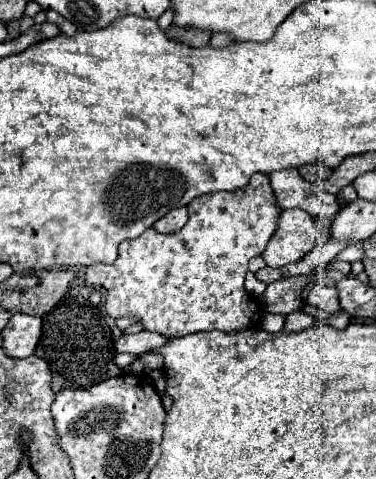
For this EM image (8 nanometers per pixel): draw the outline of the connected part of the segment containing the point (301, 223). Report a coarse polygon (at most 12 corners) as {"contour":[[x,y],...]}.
{"contour":[[301,209],[279,215],[263,259],[283,267],[321,239],[321,223]]}

